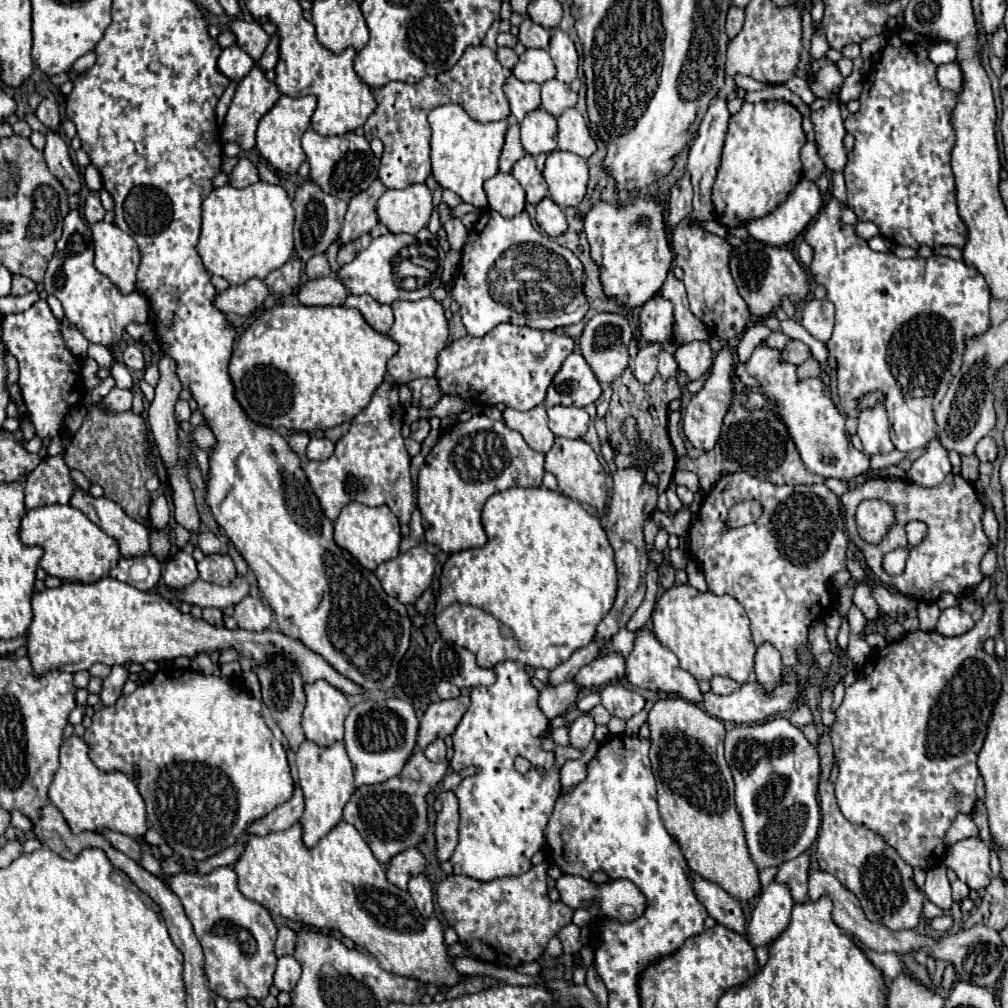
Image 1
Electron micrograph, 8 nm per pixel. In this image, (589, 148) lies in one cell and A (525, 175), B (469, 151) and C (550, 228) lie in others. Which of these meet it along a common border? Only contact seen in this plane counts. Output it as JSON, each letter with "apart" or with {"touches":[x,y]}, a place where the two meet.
{"A":"apart","B":"apart","C":"apart"}

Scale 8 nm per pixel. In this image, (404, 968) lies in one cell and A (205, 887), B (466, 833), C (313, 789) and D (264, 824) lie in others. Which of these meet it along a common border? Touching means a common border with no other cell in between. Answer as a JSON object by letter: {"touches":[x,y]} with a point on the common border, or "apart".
{"A":{"touches":[245,895]},"B":"apart","C":{"touches":[320,839]},"D":{"touches":[273,830]}}

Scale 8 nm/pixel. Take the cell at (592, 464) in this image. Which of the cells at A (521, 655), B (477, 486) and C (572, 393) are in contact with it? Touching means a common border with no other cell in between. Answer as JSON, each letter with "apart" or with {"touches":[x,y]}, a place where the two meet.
{"A":{"touches":[570,497]},"B":{"touches":[544,463]},"C":"apart"}

